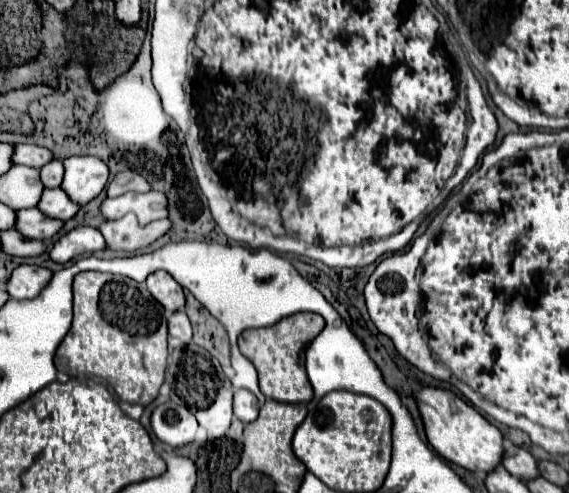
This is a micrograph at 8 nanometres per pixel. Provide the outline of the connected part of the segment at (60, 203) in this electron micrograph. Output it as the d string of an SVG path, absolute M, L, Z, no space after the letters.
M45 188L37 208L43 214L47 214L49 218L55 218L55 220L61 220L61 222L67 222L69 218L73 218L75 212L79 210L79 206L73 204L61 188L53 188L53 190Z

